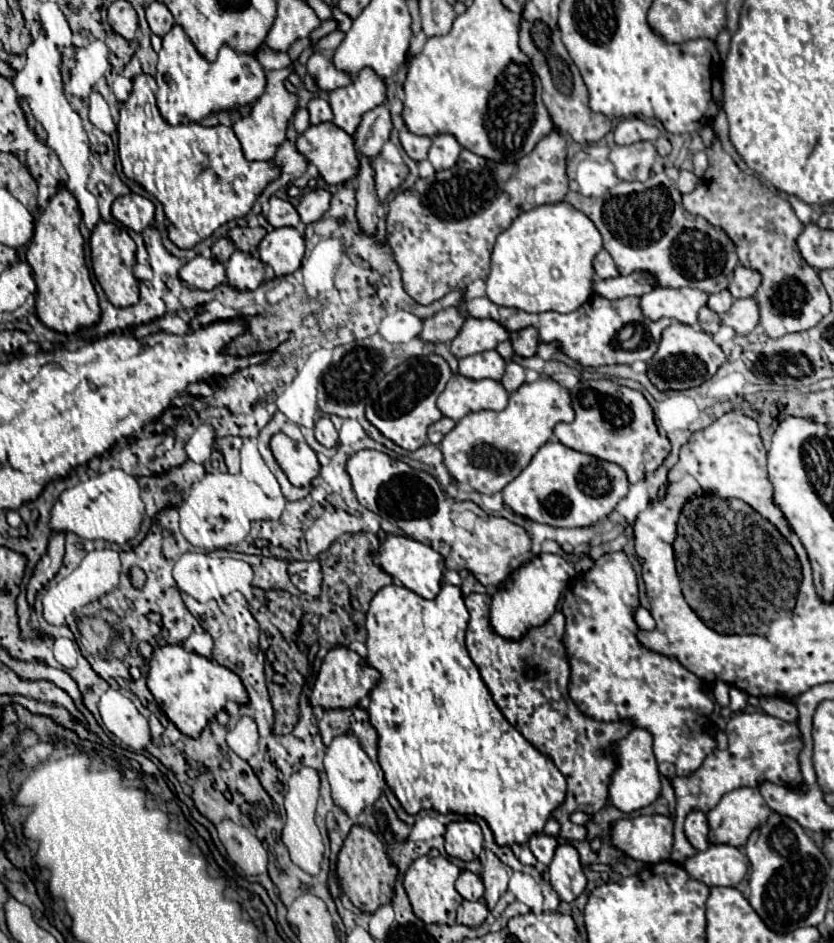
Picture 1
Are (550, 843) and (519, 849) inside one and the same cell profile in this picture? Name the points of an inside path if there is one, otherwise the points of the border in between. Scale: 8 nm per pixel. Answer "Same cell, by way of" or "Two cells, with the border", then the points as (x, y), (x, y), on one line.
Two cells, with the border (527, 844), (530, 847), (532, 854), (536, 857), (537, 863), (539, 865)

